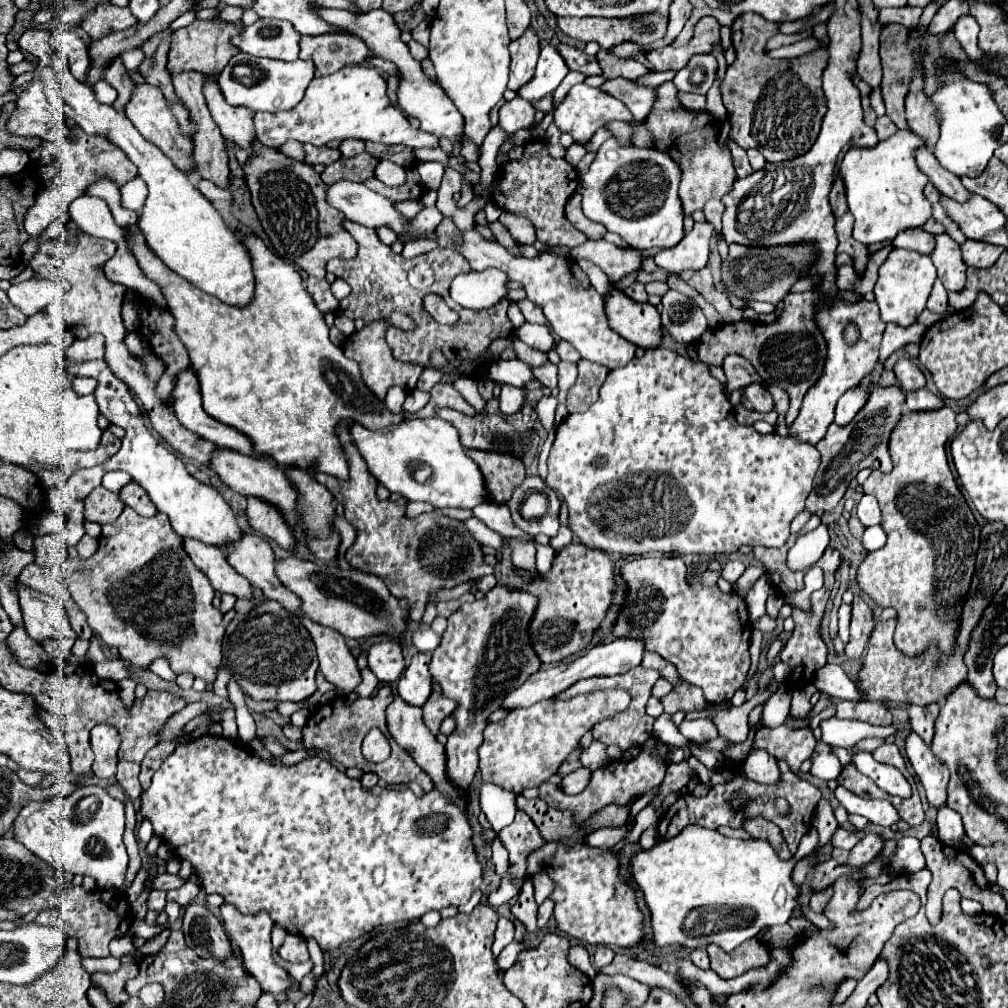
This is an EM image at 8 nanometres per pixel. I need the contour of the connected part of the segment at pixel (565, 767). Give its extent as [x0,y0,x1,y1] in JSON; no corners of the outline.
[557,748,581,776]

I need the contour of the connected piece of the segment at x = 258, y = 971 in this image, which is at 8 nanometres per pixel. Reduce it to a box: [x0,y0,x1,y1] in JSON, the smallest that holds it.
[221,904,299,994]

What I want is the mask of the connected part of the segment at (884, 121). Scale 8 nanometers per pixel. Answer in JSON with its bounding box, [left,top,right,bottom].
[875,116,897,140]

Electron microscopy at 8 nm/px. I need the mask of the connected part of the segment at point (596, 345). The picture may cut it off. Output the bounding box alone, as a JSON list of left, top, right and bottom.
[453,228,637,370]

